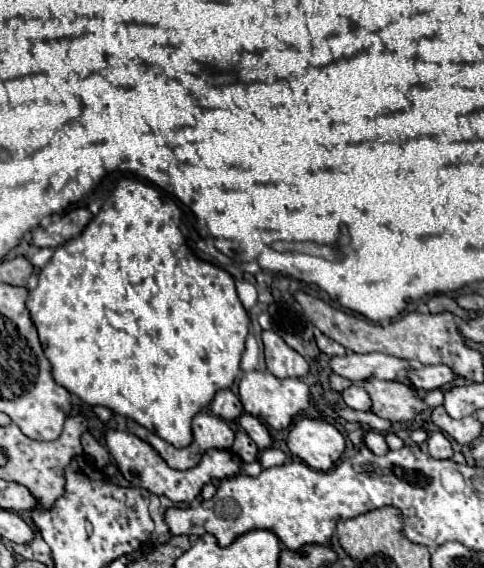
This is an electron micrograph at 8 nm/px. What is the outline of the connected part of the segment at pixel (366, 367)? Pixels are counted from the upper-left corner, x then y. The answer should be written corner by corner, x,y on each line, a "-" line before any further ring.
352,352
346,356
330,358
330,368
334,374
344,376
350,382
362,382
370,376
380,380
394,380
398,372
406,372
410,368
410,362
380,352
372,352
372,354

